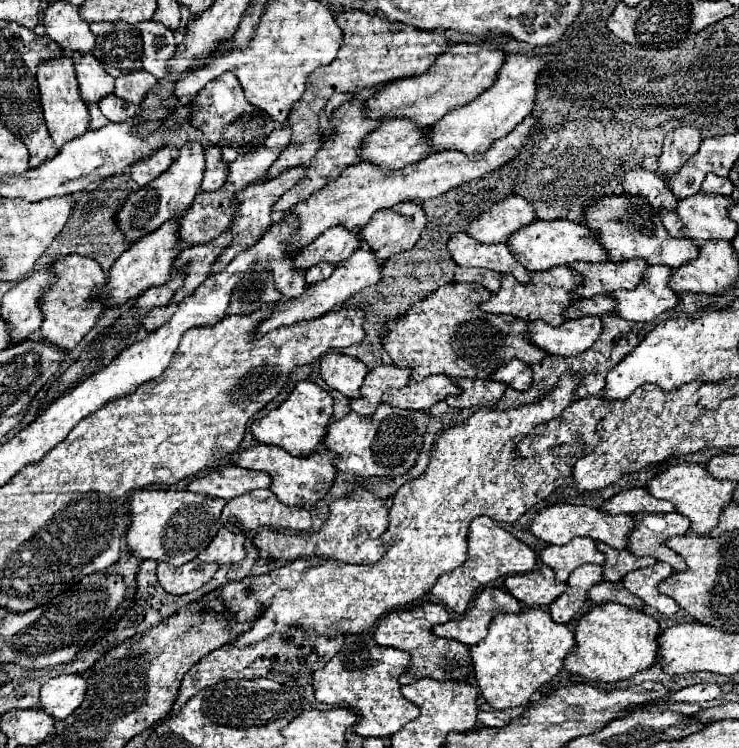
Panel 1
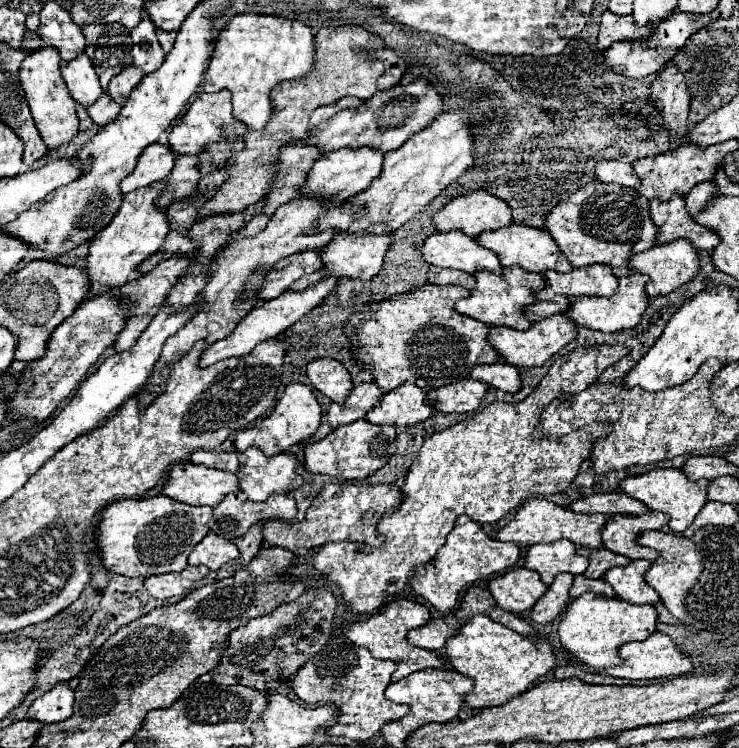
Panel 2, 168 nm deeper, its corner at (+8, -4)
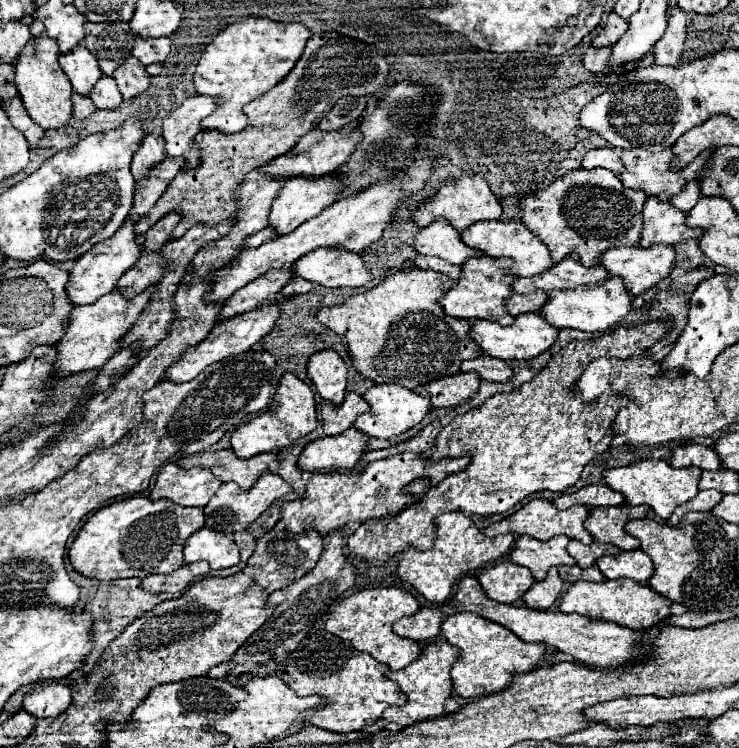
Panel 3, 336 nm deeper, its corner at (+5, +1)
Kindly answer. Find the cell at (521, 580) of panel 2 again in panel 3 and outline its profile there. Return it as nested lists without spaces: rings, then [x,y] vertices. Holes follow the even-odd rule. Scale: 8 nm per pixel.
[[[510,561],[484,567],[478,575],[478,581],[490,599],[504,605],[522,601],[522,595],[534,585],[532,573],[526,567]]]

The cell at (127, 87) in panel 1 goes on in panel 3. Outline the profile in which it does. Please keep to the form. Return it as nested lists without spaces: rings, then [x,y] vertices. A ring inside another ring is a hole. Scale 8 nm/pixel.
[[[128,57],[124,61],[124,65],[114,71],[114,79],[120,87],[122,97],[124,99],[134,99],[136,95],[140,95],[148,89],[152,77],[148,75],[146,67],[136,57]]]

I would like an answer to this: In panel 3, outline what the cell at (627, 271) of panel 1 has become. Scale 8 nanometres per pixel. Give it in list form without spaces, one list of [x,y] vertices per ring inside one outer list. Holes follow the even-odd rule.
[[[576,253],[568,255],[568,259],[560,261],[552,269],[532,275],[532,277],[518,277],[512,283],[516,293],[530,293],[536,289],[554,291],[554,289],[576,289],[582,285],[600,285],[608,279],[608,271],[604,267],[584,267]]]

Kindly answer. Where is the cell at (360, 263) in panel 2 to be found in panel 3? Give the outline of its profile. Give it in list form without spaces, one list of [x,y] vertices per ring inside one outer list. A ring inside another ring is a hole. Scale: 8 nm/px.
[[[320,247],[316,251],[310,251],[308,255],[300,257],[294,267],[298,277],[326,287],[362,287],[372,279],[370,271],[364,265],[364,257],[360,253],[344,251],[340,247]]]

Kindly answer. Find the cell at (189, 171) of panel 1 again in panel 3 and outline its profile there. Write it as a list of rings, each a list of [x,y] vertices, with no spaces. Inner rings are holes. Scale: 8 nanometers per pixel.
[[[128,217],[112,237],[100,241],[98,245],[92,247],[92,251],[78,257],[74,269],[70,271],[74,283],[68,285],[68,295],[72,295],[72,303],[88,305],[106,295],[108,291],[112,291],[112,287],[118,285],[118,279],[124,275],[124,271],[128,271],[128,267],[132,267],[132,263],[136,263],[140,255],[142,255],[142,245],[136,239],[136,221]]]

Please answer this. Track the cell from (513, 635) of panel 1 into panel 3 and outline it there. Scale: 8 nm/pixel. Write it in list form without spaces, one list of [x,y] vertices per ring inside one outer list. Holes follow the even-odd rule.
[[[476,613],[450,615],[442,623],[442,635],[450,645],[460,649],[462,657],[456,661],[450,675],[454,681],[454,691],[468,701],[502,693],[512,683],[516,673],[528,673],[536,669],[546,655],[546,647],[542,643],[524,643],[506,627],[500,627],[498,623],[492,623]]]

